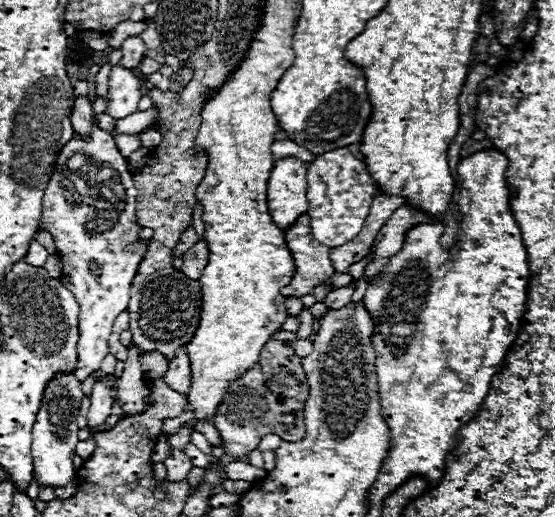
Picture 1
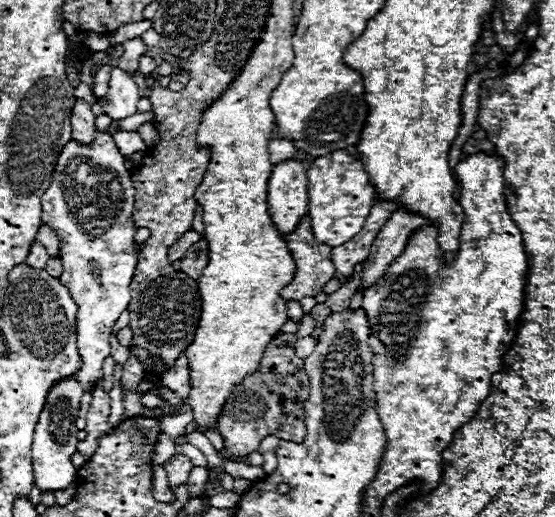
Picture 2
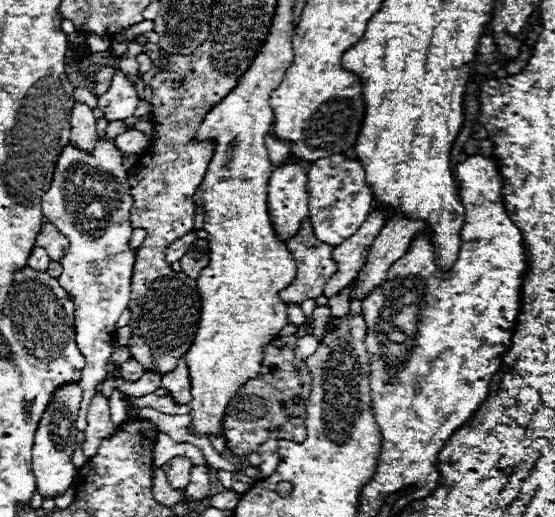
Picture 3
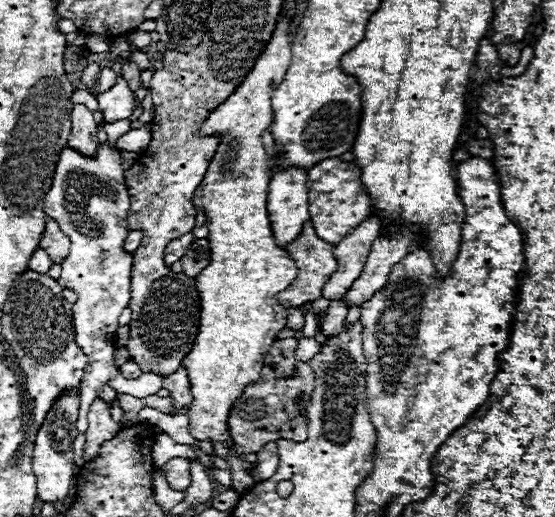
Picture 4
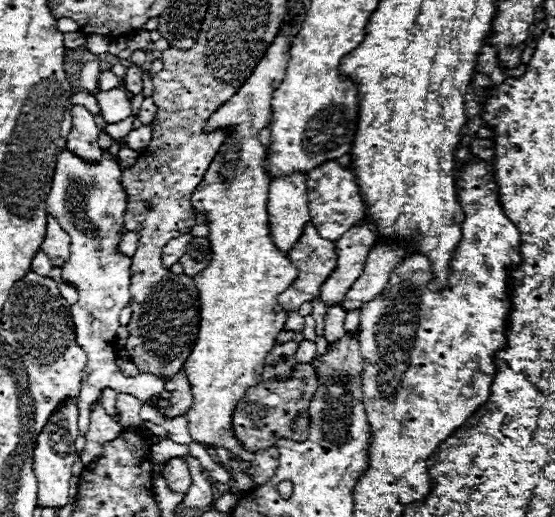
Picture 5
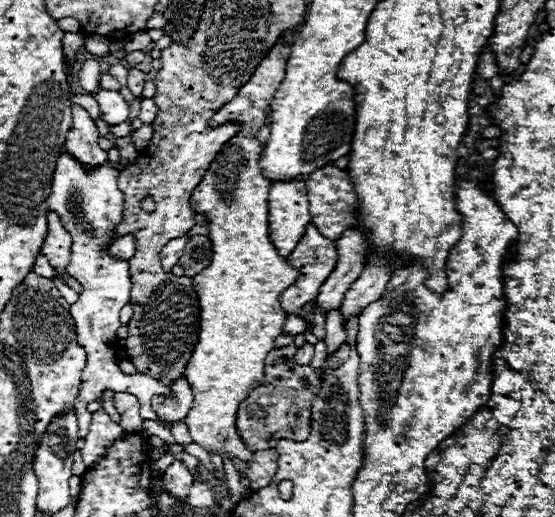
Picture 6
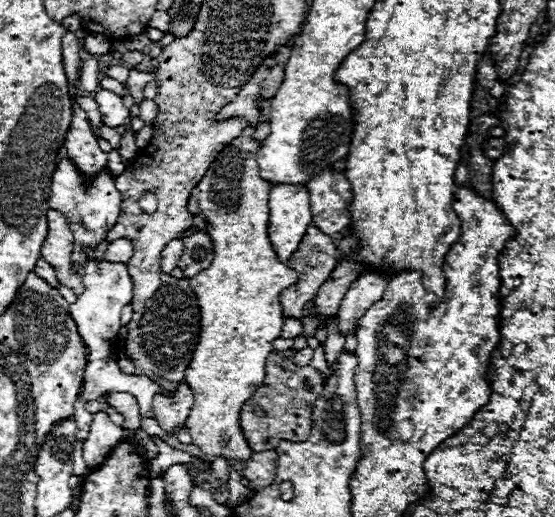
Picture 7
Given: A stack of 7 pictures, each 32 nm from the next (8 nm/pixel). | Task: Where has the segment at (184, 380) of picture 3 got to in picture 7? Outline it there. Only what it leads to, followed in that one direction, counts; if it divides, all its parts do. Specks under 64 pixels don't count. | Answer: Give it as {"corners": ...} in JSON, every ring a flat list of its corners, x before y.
{"corners":[[184,382,184,384,176,386,176,392,174,392,172,398,154,398,152,412,154,412,158,424,164,430,174,432,174,428,180,426,180,424,184,424,184,420,188,418,192,402,194,402,192,390]]}

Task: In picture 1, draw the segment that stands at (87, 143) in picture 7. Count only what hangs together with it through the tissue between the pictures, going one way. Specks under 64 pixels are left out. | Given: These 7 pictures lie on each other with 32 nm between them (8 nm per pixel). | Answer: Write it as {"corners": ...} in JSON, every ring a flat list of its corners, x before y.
{"corners":[[78,96,72,108,72,128,74,132,88,136,92,128,92,102,86,96]]}

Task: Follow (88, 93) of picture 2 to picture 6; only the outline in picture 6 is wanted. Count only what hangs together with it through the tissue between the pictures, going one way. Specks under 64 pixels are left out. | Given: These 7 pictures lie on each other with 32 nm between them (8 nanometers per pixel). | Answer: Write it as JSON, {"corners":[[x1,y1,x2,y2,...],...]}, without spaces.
{"corners":[[74,94,72,102,78,104,78,106,82,106,84,110,88,110,94,120,100,118,100,108,98,108,98,102,96,102,96,98,92,94]]}

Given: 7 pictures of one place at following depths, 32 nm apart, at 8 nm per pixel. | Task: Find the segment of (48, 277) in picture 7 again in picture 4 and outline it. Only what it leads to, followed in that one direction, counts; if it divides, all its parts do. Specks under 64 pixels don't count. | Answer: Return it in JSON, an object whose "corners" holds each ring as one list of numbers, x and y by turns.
{"corners":[[36,248,36,252,32,254,32,258,30,258,30,264,28,264,28,268,30,270,34,270,34,272,42,272,42,274,46,274,48,270,50,270,50,258,48,258,48,254,42,250,42,248]]}

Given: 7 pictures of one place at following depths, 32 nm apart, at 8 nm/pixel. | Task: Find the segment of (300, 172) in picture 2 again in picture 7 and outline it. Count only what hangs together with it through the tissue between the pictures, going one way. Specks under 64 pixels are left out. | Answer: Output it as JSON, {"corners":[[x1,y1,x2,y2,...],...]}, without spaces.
{"corners":[[276,184,276,186,271,186,268,206,268,235,271,244,274,244,276,254,280,256,280,260,288,262,290,256,292,256,292,252,298,248,302,236,306,234,306,228,312,224,308,190,306,190,304,184]]}

